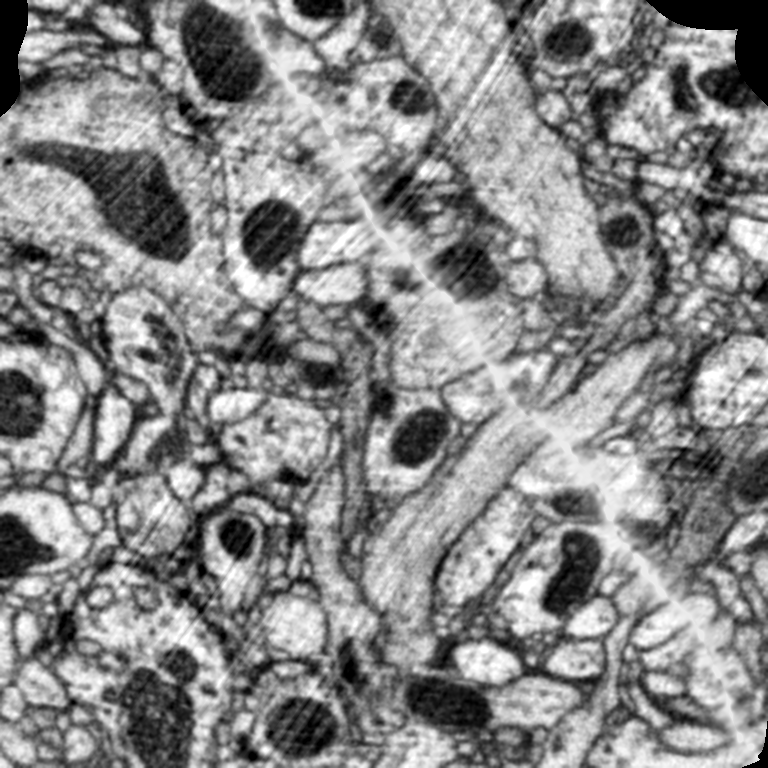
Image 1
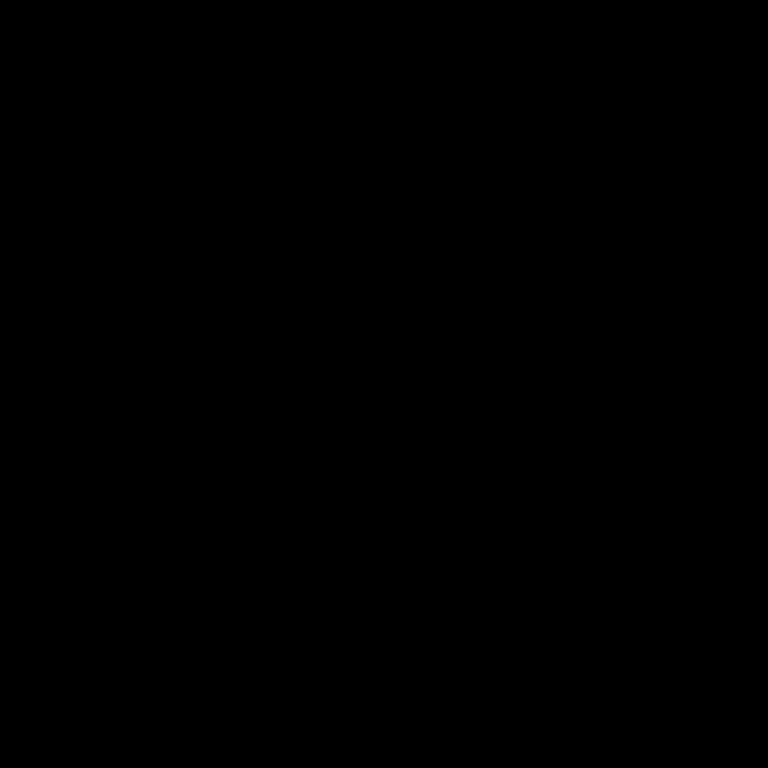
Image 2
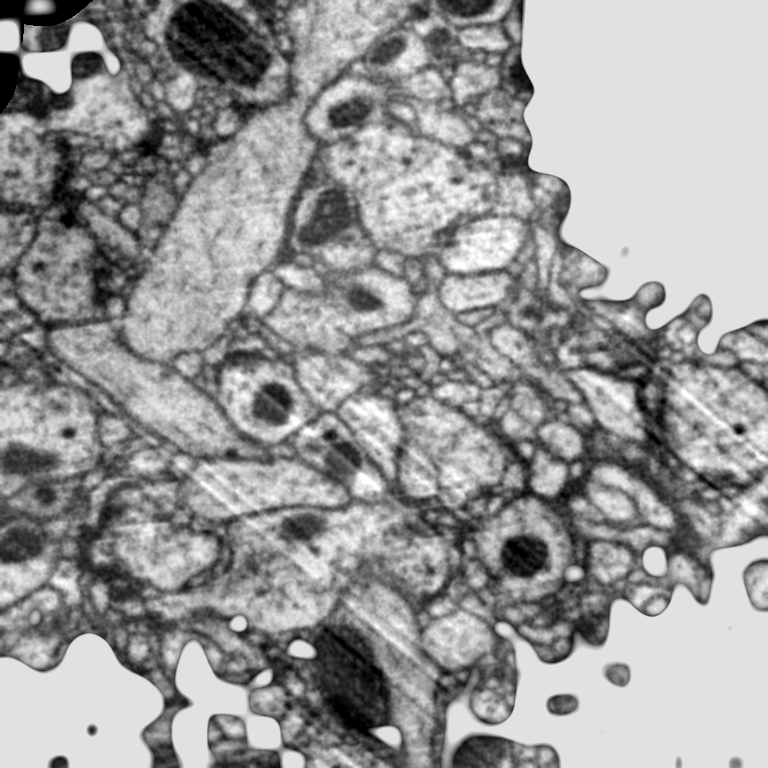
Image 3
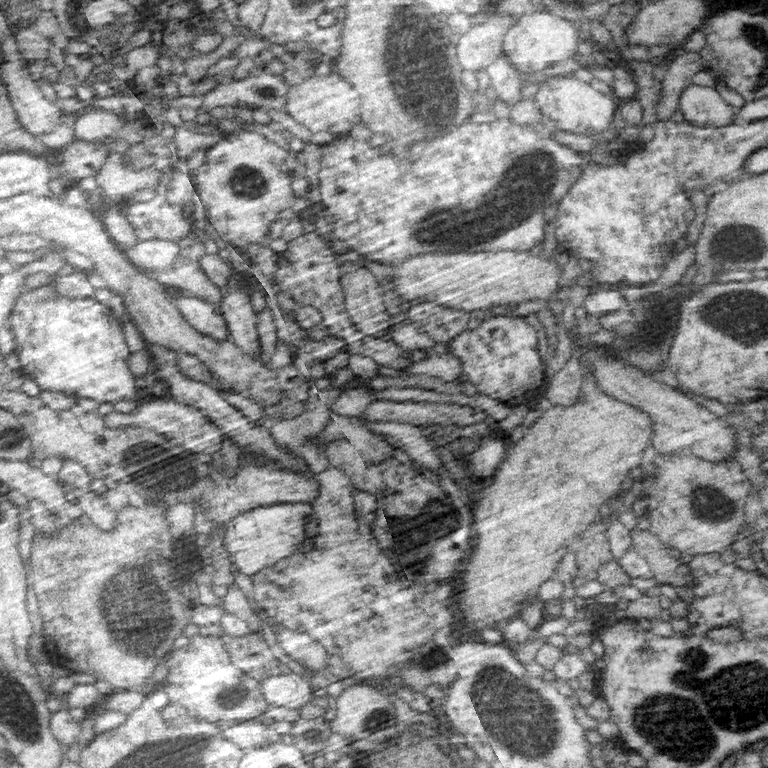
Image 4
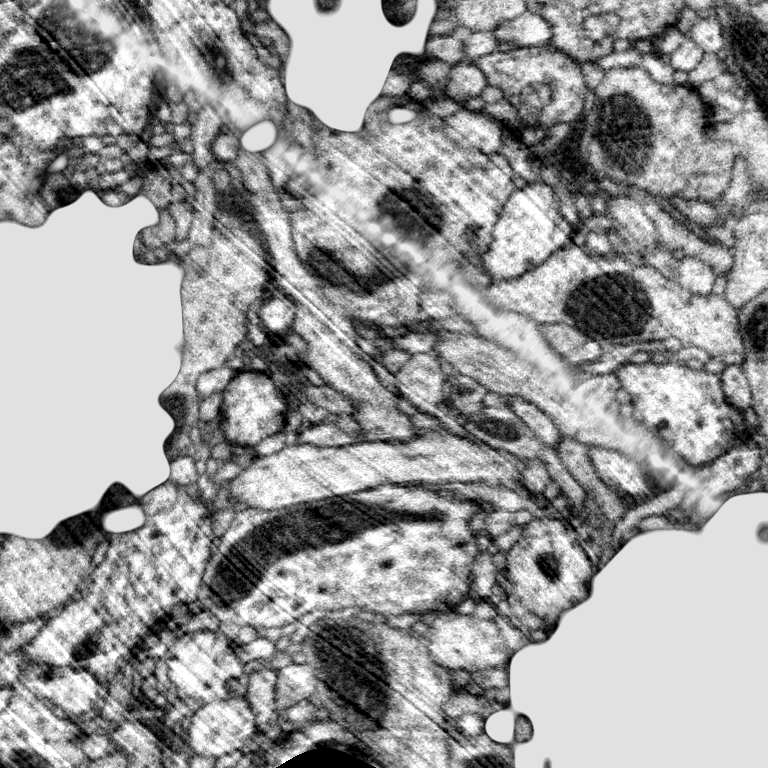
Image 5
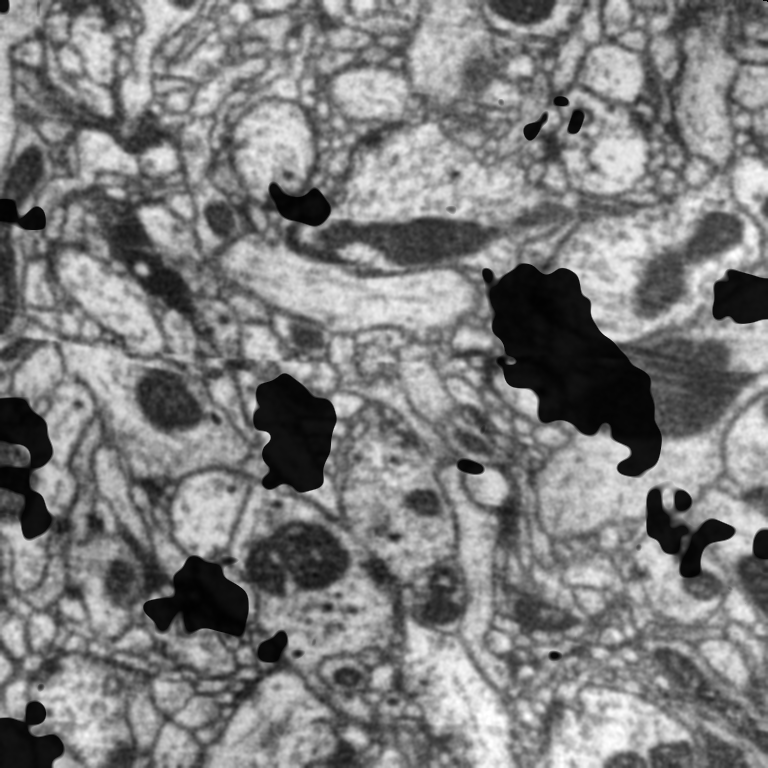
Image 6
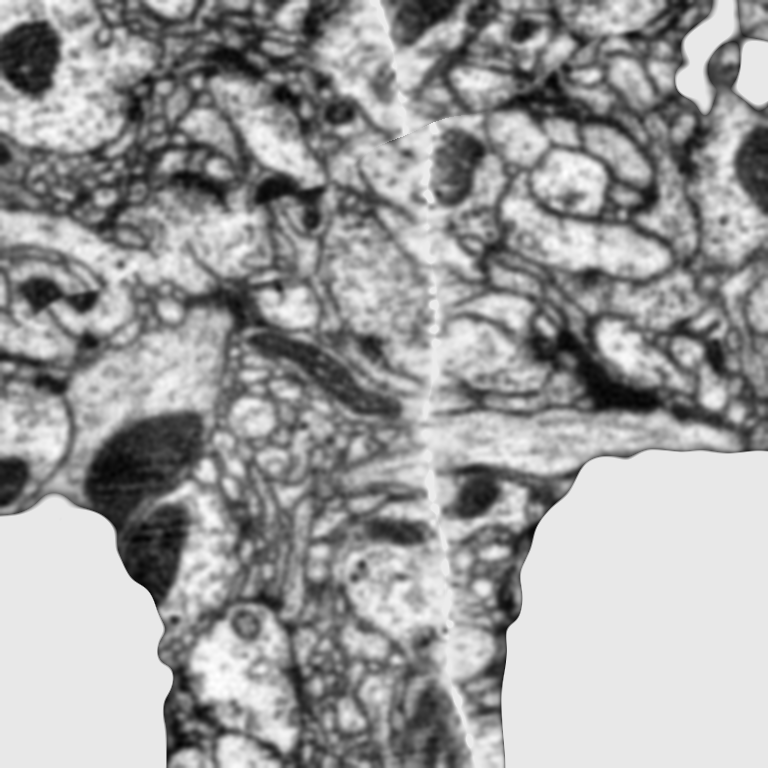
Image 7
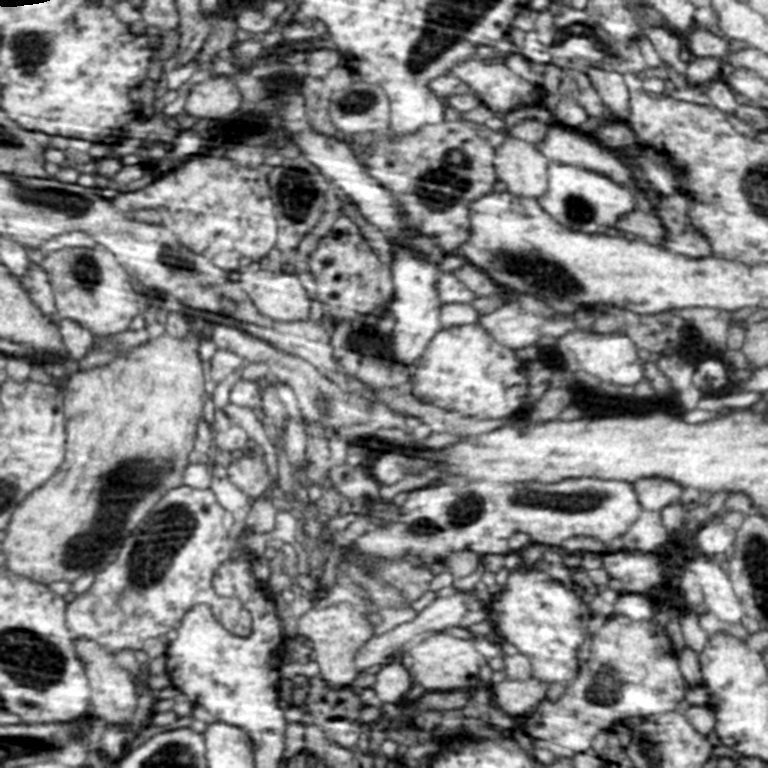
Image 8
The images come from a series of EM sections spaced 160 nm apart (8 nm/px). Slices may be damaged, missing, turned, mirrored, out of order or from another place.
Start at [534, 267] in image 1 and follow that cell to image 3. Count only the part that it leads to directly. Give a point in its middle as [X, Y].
[265, 291]

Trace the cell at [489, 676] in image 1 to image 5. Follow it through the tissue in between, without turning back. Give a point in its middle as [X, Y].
[224, 726]

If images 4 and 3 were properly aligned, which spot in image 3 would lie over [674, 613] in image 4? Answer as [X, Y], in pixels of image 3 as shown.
[71, 160]

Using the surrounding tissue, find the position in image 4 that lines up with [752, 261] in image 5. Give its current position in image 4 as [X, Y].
[12, 493]

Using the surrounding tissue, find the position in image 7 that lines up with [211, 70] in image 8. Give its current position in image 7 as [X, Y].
[195, 84]

